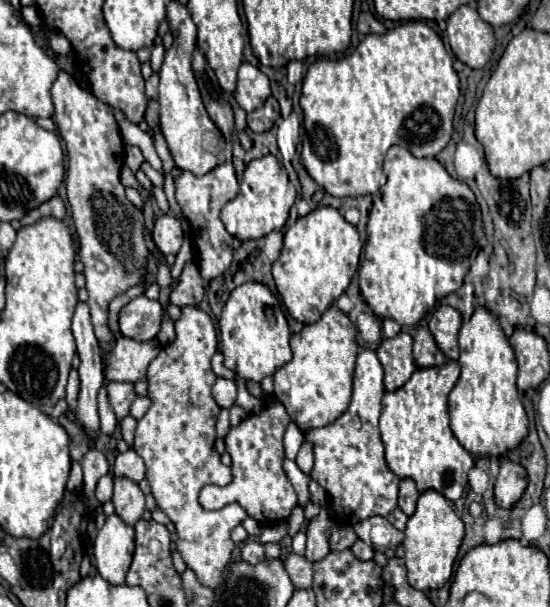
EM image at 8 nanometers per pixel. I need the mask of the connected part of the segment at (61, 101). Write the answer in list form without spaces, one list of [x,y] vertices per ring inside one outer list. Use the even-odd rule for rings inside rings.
[[[60,70],[52,84],[54,102],[54,122],[58,126],[60,138],[66,144],[68,170],[66,170],[66,192],[68,204],[74,218],[74,228],[80,240],[78,256],[84,262],[84,276],[88,288],[88,306],[92,314],[92,324],[100,348],[104,354],[112,350],[114,340],[108,330],[108,302],[134,286],[146,274],[148,248],[144,244],[144,216],[126,196],[120,182],[120,168],[124,162],[124,140],[120,128],[110,112],[110,108],[84,92],[78,82]]]

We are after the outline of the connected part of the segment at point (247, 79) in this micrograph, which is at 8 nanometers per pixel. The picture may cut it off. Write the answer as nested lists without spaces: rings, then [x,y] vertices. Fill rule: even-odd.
[[[242,62],[238,70],[238,86],[234,92],[234,98],[240,104],[240,108],[244,108],[246,112],[252,112],[260,108],[268,96],[270,96],[268,78],[256,66]]]

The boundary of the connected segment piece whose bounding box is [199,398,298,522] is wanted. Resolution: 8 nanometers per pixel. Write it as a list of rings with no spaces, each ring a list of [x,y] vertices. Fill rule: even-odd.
[[[270,398],[270,404],[264,404],[264,410],[260,410],[258,414],[250,414],[236,428],[230,428],[230,432],[224,438],[224,444],[226,444],[226,452],[232,456],[230,468],[234,478],[228,486],[205,486],[199,495],[200,504],[207,510],[217,510],[230,502],[238,502],[248,512],[248,516],[260,522],[266,520],[280,522],[288,518],[292,508],[296,508],[298,504],[296,492],[282,468],[282,460],[284,460],[282,436],[290,422],[292,418],[282,406],[282,402]]]

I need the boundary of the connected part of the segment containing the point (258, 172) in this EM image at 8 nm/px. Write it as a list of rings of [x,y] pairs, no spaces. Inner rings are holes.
[[[268,154],[264,158],[252,160],[244,170],[242,182],[244,188],[240,190],[240,194],[234,200],[230,200],[220,212],[226,230],[242,242],[262,238],[274,230],[282,230],[288,220],[288,212],[296,200],[296,190],[290,186],[288,174],[276,160],[276,156]]]

